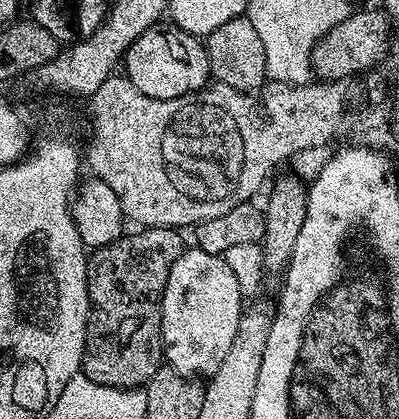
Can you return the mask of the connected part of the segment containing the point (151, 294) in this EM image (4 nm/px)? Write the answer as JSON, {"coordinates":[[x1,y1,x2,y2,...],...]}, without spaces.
{"coordinates":[[143,228,135,230,130,234,124,234,112,244,106,244,104,248,96,248,87,257,87,289,89,290,89,302,91,303,91,319,87,321,87,333,85,334,85,350,83,351,82,375,93,378,93,382,101,382,105,386,114,388,125,388,128,390,139,390,146,385,148,380,164,363,163,359,163,335,161,334,161,305,163,305,163,291,165,282,169,278,169,270,175,259,185,251,183,244,184,233,177,228]]}

